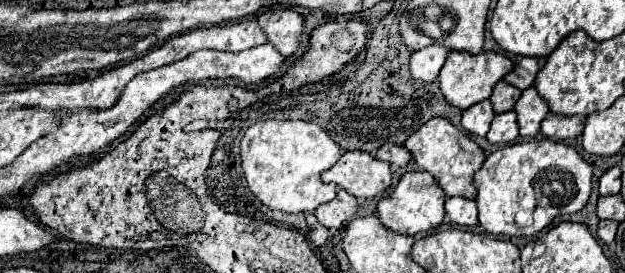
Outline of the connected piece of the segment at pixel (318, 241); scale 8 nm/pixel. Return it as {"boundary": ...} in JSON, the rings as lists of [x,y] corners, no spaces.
{"boundary":[[[308,215],[308,225],[310,225],[310,241],[316,247],[322,247],[326,243],[326,239],[328,239],[328,229],[324,225],[320,225],[314,215]]]}

